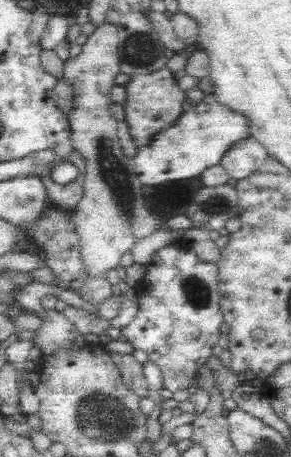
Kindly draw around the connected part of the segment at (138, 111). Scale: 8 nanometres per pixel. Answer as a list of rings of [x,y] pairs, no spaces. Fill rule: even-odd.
[[[166,66],[152,70],[151,72],[133,74],[125,87],[124,120],[129,126],[129,134],[133,138],[133,144],[137,148],[146,147],[153,142],[155,136],[165,128],[175,124],[183,114],[183,103],[186,102],[187,94],[179,86],[179,80],[175,73]]]

